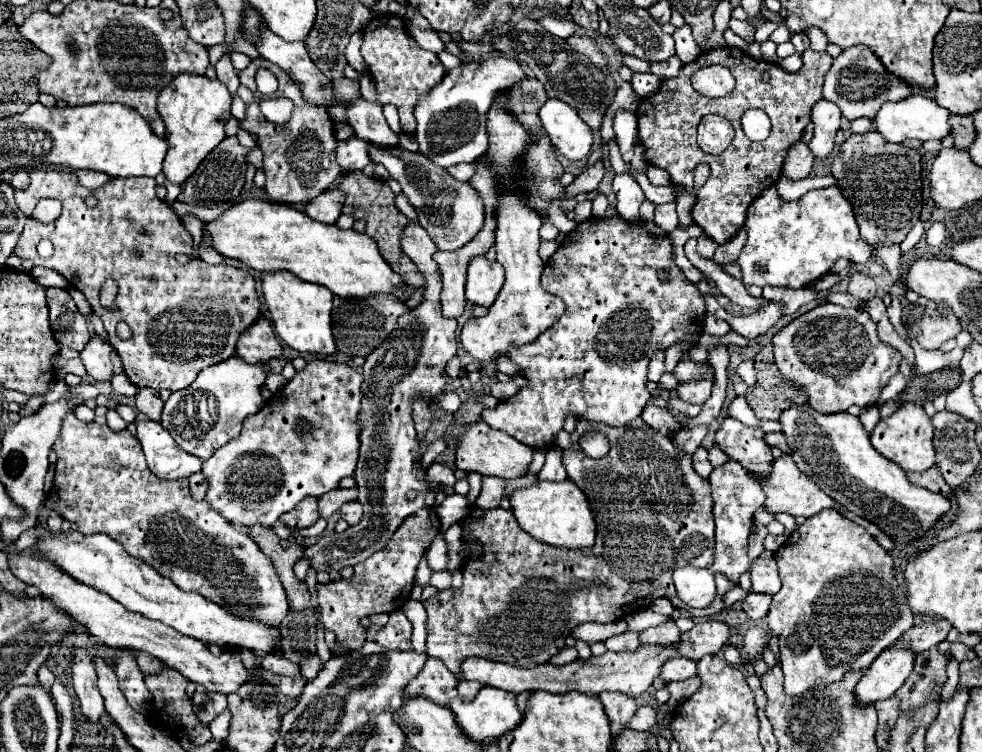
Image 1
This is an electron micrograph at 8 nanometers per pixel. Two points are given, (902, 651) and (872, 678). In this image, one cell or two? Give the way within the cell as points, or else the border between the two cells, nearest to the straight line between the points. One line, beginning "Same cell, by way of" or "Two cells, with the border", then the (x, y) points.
Same cell, by way of (890, 670)

